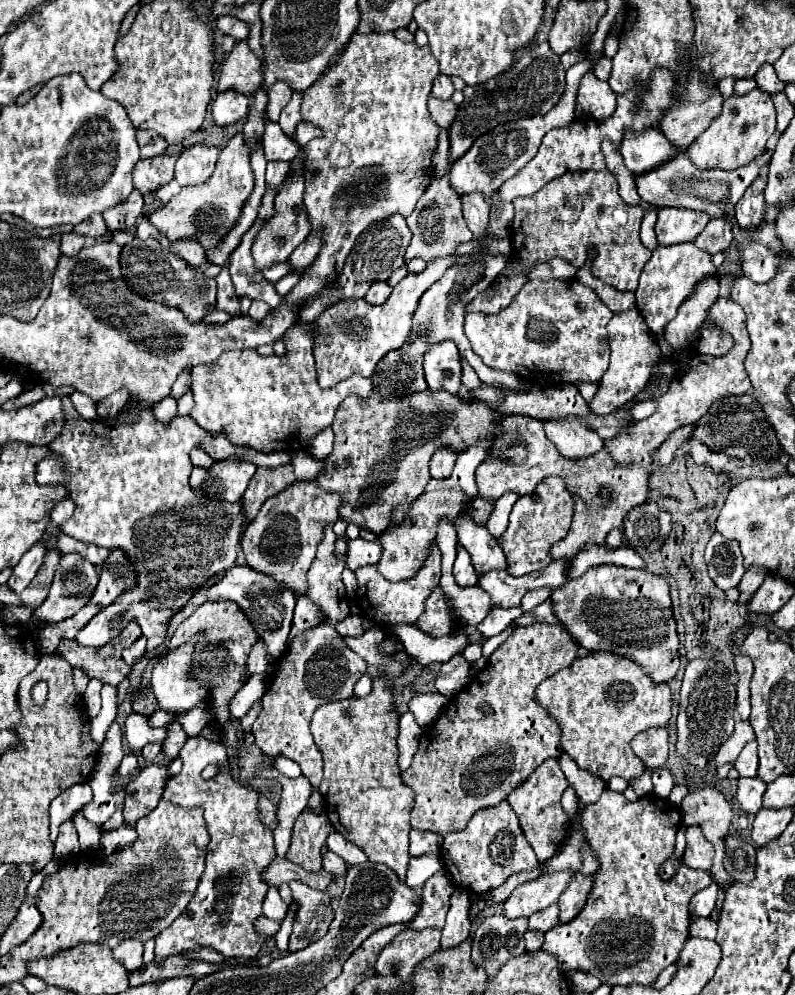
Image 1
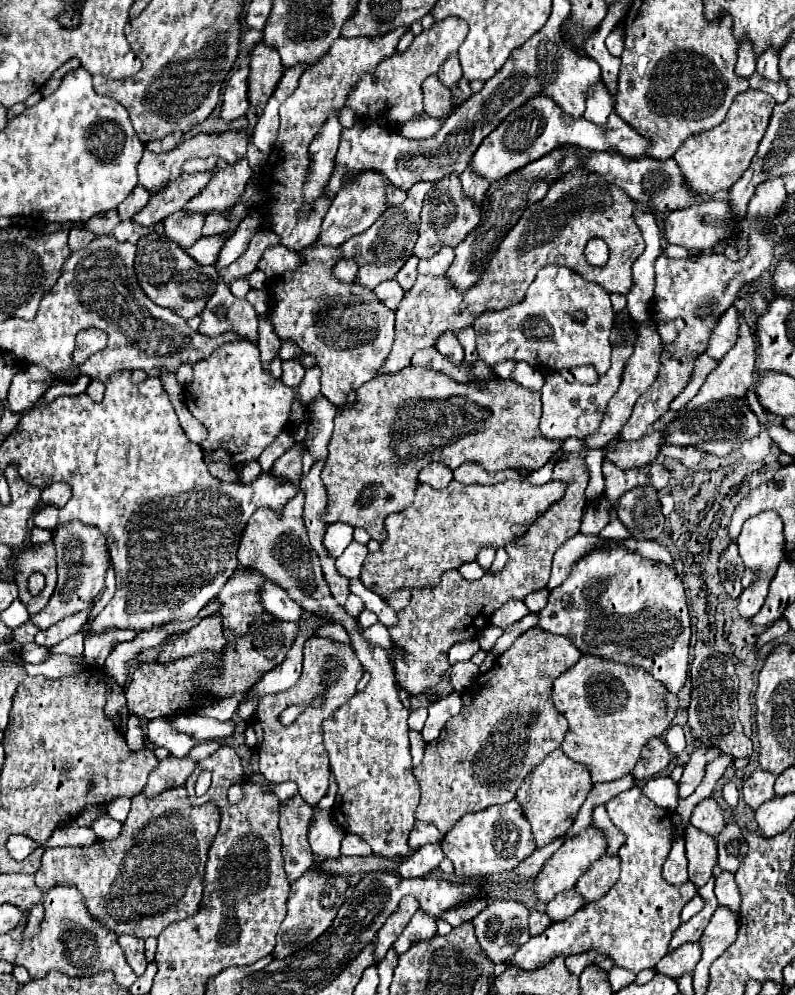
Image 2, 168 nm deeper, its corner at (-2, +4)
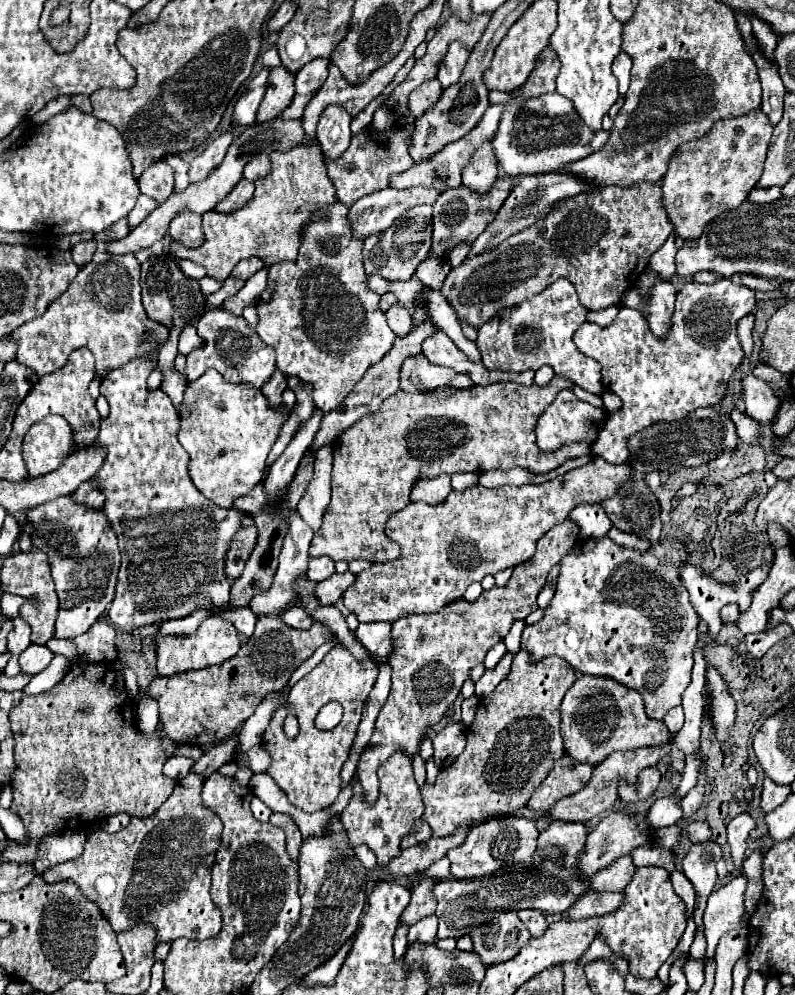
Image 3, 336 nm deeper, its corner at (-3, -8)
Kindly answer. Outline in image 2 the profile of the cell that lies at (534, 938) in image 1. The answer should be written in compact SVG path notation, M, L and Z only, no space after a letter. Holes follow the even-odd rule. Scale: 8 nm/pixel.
M540 909L530 911L530 935L544 933L548 925L550 925L550 919L544 915L544 911L540 911Z

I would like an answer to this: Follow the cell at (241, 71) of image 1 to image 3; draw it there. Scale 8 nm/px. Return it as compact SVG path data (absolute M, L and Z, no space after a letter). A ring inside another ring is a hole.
M275 67L271 69L269 77L269 87L267 87L267 97L263 97L259 113L257 113L257 123L277 119L287 105L291 105L293 95L295 95L295 75L289 73L285 67Z

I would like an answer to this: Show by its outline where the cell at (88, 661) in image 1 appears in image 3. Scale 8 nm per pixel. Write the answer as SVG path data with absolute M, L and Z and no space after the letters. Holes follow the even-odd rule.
M269 617L269 621L257 621L249 641L225 663L171 677L157 677L147 687L147 693L159 703L159 727L163 735L195 747L205 747L233 735L235 729L253 715L263 697L281 691L291 673L329 639L331 631L323 623L313 625L309 631L299 631L285 625L279 617Z

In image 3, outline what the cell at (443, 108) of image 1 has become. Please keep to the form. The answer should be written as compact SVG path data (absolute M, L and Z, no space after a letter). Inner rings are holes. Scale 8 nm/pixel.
M437 79L427 81L425 85L419 85L411 95L409 95L408 108L416 115L416 118L421 116L428 107L431 107L443 93L443 87L439 85Z

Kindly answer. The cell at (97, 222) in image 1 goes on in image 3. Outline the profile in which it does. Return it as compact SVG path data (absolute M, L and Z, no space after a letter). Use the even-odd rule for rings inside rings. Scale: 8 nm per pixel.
M123 217L115 225L111 225L109 229L105 229L101 237L103 237L103 241L116 241L125 237L129 231L131 229L129 229L127 217Z

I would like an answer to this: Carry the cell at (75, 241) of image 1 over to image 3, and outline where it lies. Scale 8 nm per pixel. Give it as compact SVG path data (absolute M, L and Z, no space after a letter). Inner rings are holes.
M95 241L77 243L77 245L71 249L71 253L73 253L73 261L75 261L79 267L83 267L83 265L87 265L87 263L91 261L91 257L93 257L93 253L95 253Z

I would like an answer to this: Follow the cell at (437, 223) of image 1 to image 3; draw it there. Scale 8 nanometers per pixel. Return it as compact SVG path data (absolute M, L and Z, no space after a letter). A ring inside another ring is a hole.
M497 177L495 185L485 195L479 195L463 185L457 189L447 189L439 197L439 201L433 205L433 207L437 207L437 211L433 217L433 245L431 245L429 253L435 253L435 255L447 259L447 253L457 243L473 243L485 231L485 227L495 219L497 209L505 203L505 199L513 191L513 187L515 187L515 179Z

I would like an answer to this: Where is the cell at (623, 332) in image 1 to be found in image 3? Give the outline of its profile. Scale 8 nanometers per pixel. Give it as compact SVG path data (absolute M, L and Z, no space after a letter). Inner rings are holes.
M563 389L557 399L545 409L545 413L537 419L535 425L535 435L537 435L537 445L541 451L555 451L559 445L565 445L567 441L583 441L599 435L599 429L603 429L607 419L607 413L603 409L597 409L585 401L579 401L571 391Z

